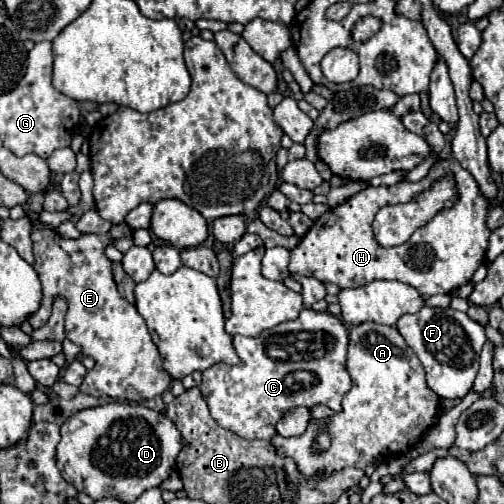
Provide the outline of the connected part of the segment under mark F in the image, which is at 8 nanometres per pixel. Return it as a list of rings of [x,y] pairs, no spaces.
[[[424,306],[416,314],[406,314],[398,320],[398,332],[406,344],[416,352],[426,368],[428,386],[440,398],[464,398],[474,384],[478,372],[478,358],[484,346],[484,326],[470,320],[464,312],[454,308],[428,308]]]

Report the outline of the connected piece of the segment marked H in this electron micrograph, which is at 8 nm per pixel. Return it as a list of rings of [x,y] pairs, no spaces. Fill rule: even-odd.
[[[438,160],[430,172],[418,182],[398,182],[394,186],[366,188],[346,202],[338,204],[314,220],[308,234],[290,252],[292,260],[288,270],[302,276],[314,276],[320,282],[332,282],[340,288],[360,288],[372,280],[398,280],[430,298],[434,294],[452,294],[460,286],[472,280],[478,266],[484,264],[490,230],[486,228],[488,200],[482,196],[476,180],[456,160]],[[452,172],[460,192],[460,200],[436,214],[426,226],[416,230],[408,242],[392,248],[384,248],[376,242],[372,224],[364,220],[364,210],[378,210],[386,204],[398,204],[412,200],[418,192],[426,190],[436,178]]]

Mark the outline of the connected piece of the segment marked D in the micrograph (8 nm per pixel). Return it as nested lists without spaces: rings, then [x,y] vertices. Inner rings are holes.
[[[104,404],[88,410],[80,410],[70,416],[60,428],[62,440],[56,448],[56,460],[62,476],[76,486],[78,492],[88,494],[94,500],[102,500],[104,496],[116,496],[118,500],[132,502],[144,490],[160,486],[172,472],[174,460],[182,450],[180,432],[172,420],[164,414],[150,410],[146,406],[130,406],[130,404]]]

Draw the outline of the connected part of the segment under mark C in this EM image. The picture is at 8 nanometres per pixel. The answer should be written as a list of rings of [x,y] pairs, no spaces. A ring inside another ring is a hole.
[[[302,308],[296,320],[264,330],[258,338],[236,334],[234,348],[240,364],[214,364],[210,370],[204,370],[200,392],[212,418],[222,428],[246,440],[270,440],[276,434],[274,426],[282,414],[296,406],[312,408],[326,404],[332,410],[340,410],[344,394],[352,388],[352,380],[346,372],[348,330],[340,318],[328,312]],[[298,340],[306,342],[304,352],[298,352]]]

